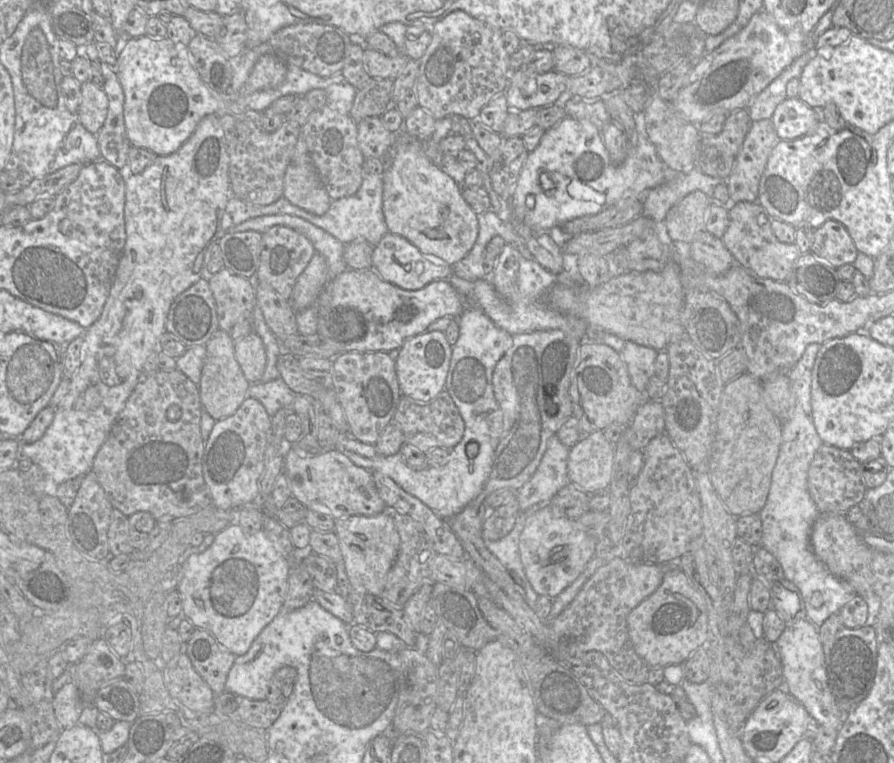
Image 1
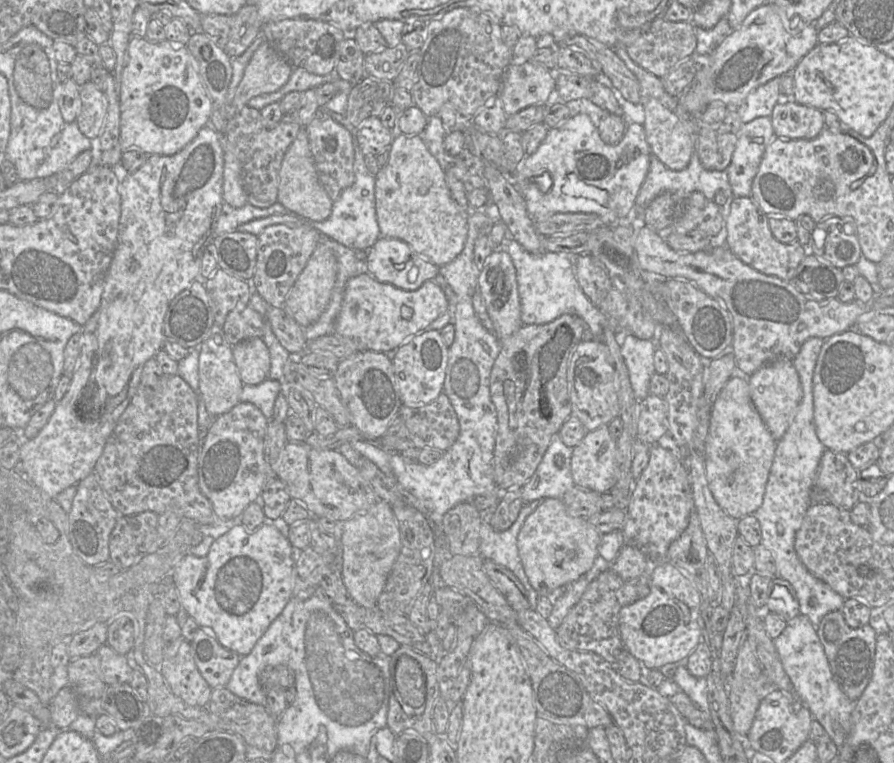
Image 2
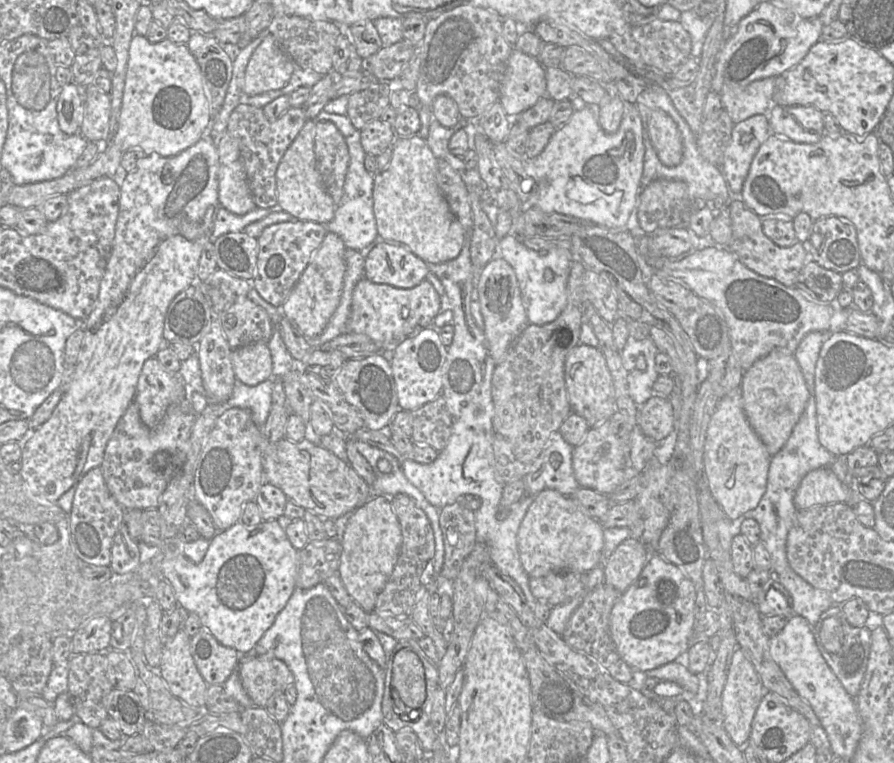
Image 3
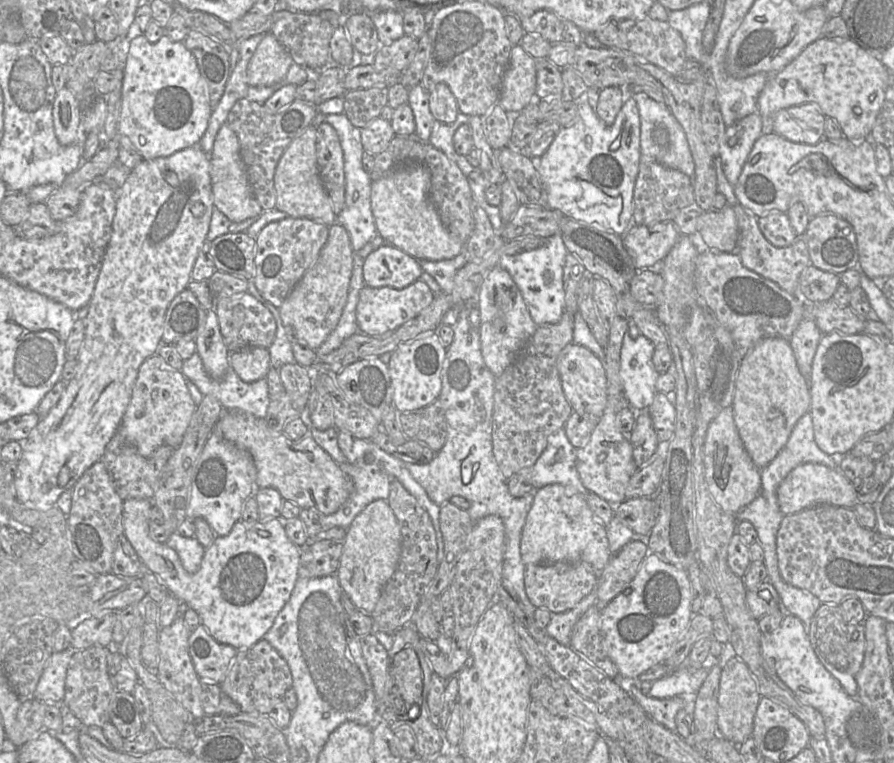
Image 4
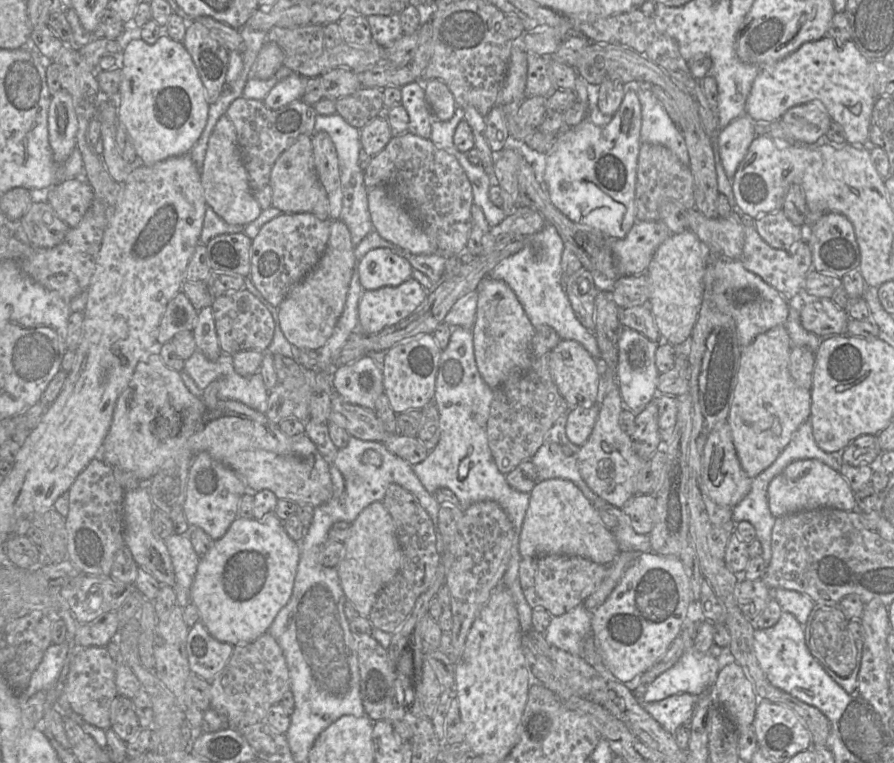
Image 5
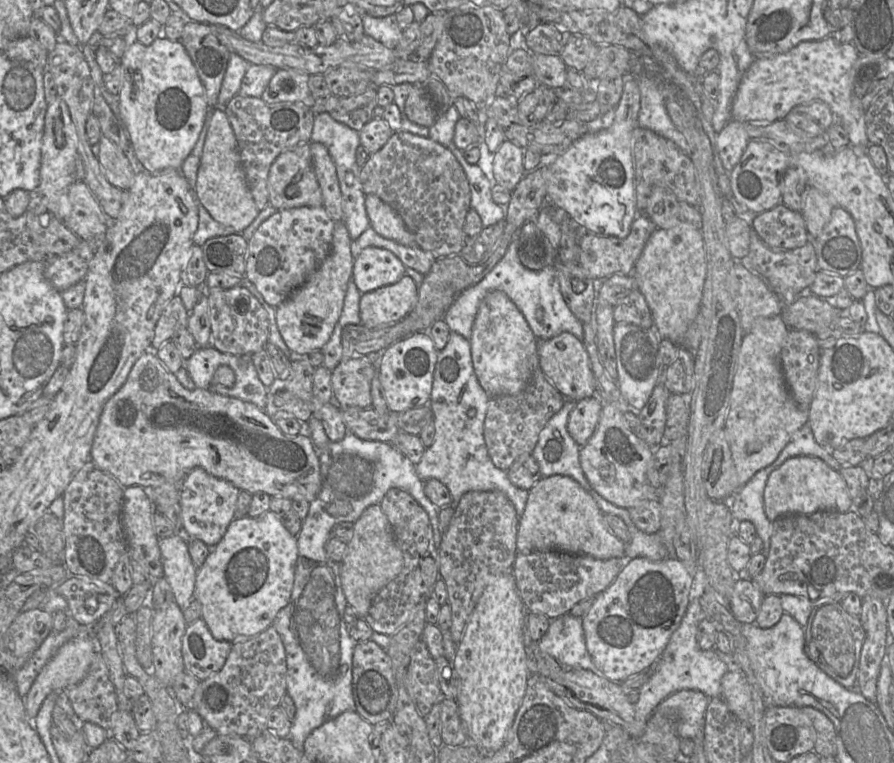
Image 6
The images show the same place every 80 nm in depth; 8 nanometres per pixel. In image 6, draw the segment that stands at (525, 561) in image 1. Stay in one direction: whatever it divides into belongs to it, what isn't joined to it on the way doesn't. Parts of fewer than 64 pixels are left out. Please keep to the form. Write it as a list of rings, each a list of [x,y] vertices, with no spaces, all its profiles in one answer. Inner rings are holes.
[[[553,475],[542,477],[529,490],[517,534],[517,553],[546,550],[610,559],[624,557],[625,543],[610,531],[605,514],[589,492],[569,476]]]

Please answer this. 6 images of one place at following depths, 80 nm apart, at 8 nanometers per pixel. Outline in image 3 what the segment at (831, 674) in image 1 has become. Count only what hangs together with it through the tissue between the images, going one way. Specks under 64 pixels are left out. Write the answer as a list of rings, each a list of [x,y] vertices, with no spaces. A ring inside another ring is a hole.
[[[833,604],[822,613],[815,625],[815,638],[825,661],[837,676],[850,696],[856,698],[866,671],[871,647],[872,630],[869,626],[854,627],[848,623],[841,605]],[[829,616],[836,616],[841,622],[844,641],[838,653],[830,653],[823,647],[819,631],[823,621]]]

